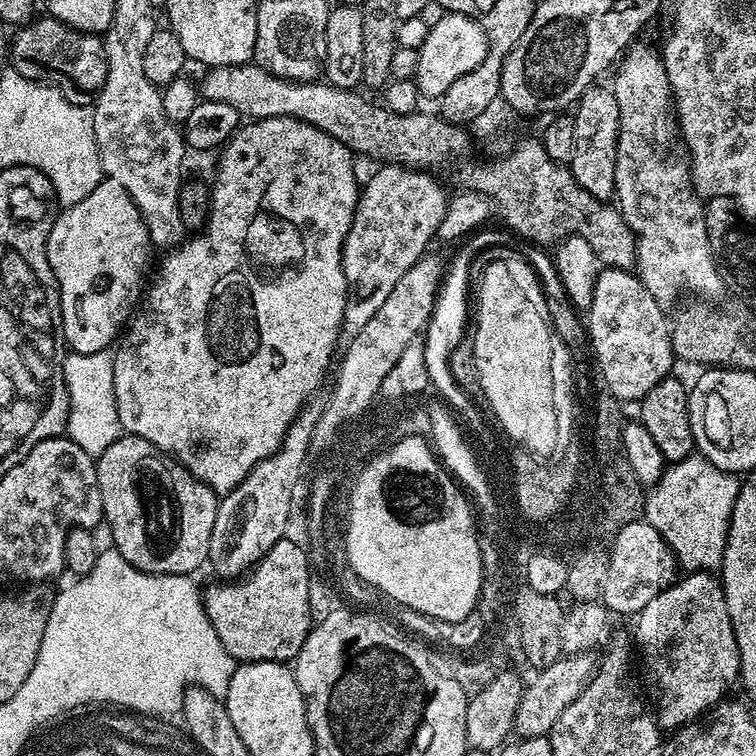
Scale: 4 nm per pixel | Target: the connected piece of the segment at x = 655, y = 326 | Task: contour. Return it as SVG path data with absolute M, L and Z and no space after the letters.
M605 267L596 277L592 307L586 312L586 336L600 363L600 380L617 401L639 402L670 375L672 334L664 312L635 271Z

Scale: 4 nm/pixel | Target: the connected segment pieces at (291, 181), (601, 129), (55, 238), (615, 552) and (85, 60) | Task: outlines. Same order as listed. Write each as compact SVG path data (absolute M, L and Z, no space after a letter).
M275 116L269 120L245 123L223 145L220 154L220 169L216 172L217 184L213 183L210 188L210 211L203 229L193 235L196 236L193 240L192 237L185 239L179 248L165 255L168 257L160 268L156 285L149 292L147 289L143 297L142 307L139 309L140 317L138 312L135 319L127 325L126 334L119 337L112 358L114 398L121 429L127 435L146 438L146 442L150 442L169 457L177 456L180 459L177 461L183 467L201 483L209 484L217 494L234 490L248 477L248 472L258 462L270 458L284 445L288 428L296 421L300 409L315 397L312 395L319 390L320 383L332 364L332 355L336 352L340 330L344 326L344 311L348 301L342 250L362 191L353 168L354 156L349 148L330 134L315 128L313 124L296 120L293 116Z
M611 87L588 88L574 108L574 146L570 167L572 177L594 198L608 202L616 194L616 159L618 158L618 102Z
M107 178L101 179L100 185L82 202L69 204L63 211L64 213L62 213L61 216L59 213L59 215L53 219L52 228L48 231L48 261L54 270L54 276L57 278L58 290L60 291L60 313L62 314L64 339L67 347L71 349L72 352L77 352L78 354L103 352L113 347L114 341L125 331L134 309L141 303L142 288L140 292L140 283L144 280L144 267L148 264L148 248L150 249L148 231L146 230L144 221L140 219L140 212L136 209L136 203L128 198L128 191L124 189L122 182L114 182Z
M644 518L632 521L622 526L610 540L602 603L609 613L621 612L629 618L635 617L659 592L666 591L670 582L677 579L676 570L676 556L662 534Z
M37 15L15 29L10 40L11 67L26 78L47 82L68 94L72 94L75 88L89 94L100 92L106 82L108 69L103 39L97 33L71 28L54 15L43 15Z

